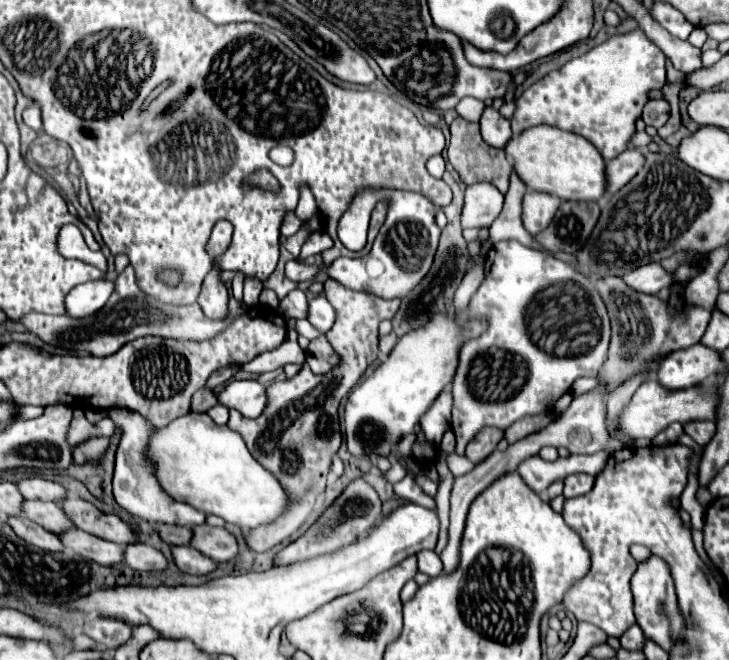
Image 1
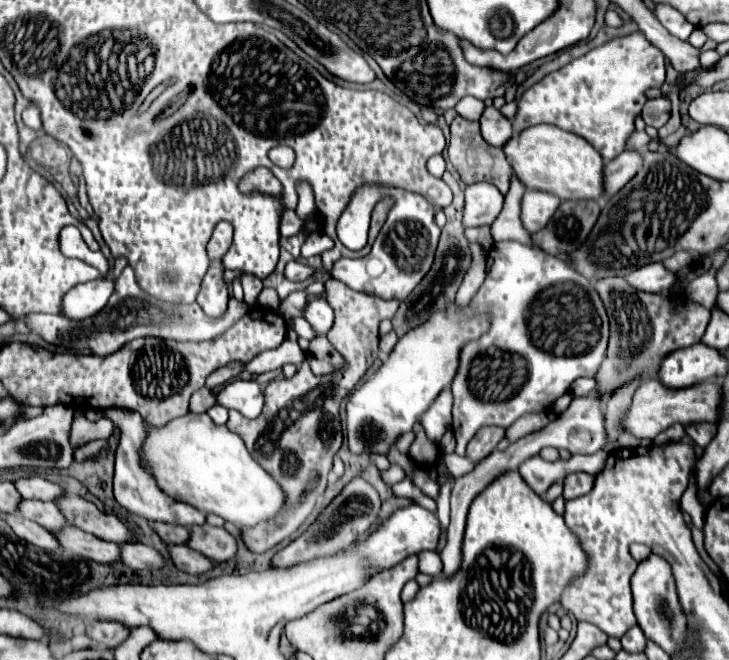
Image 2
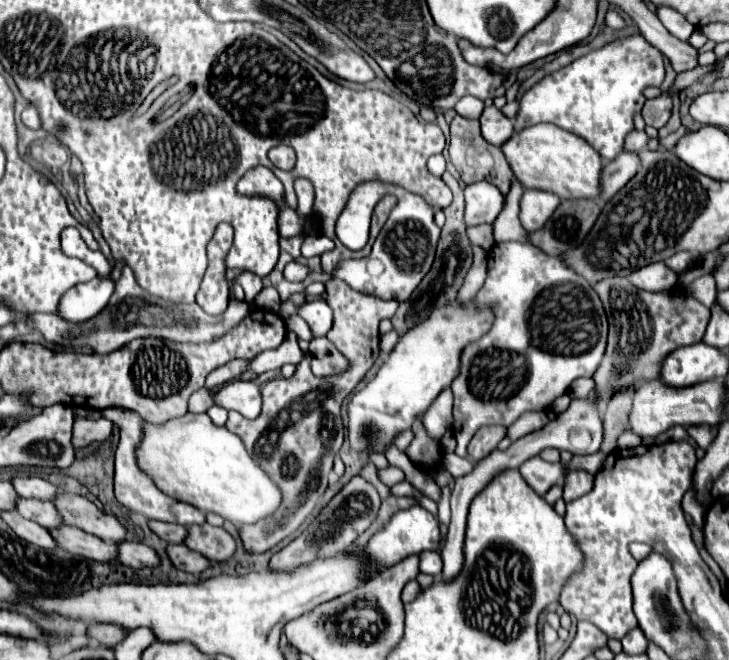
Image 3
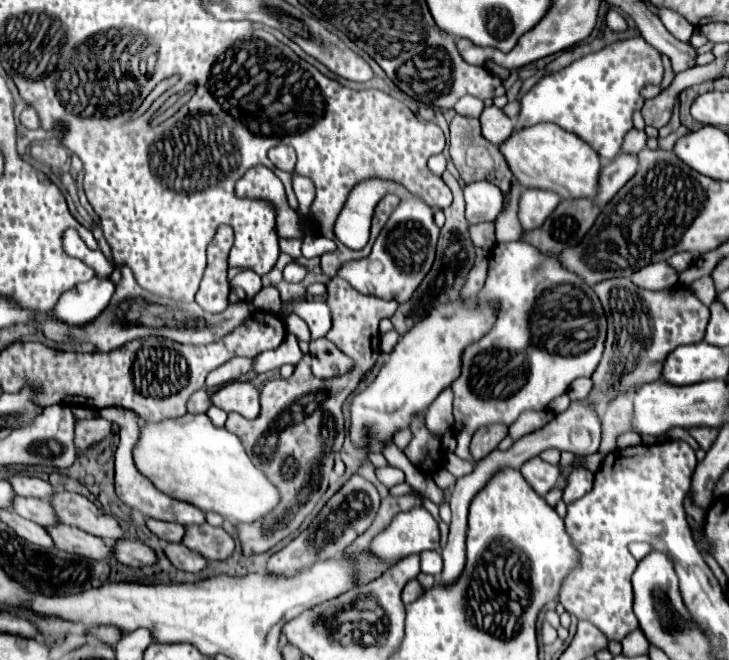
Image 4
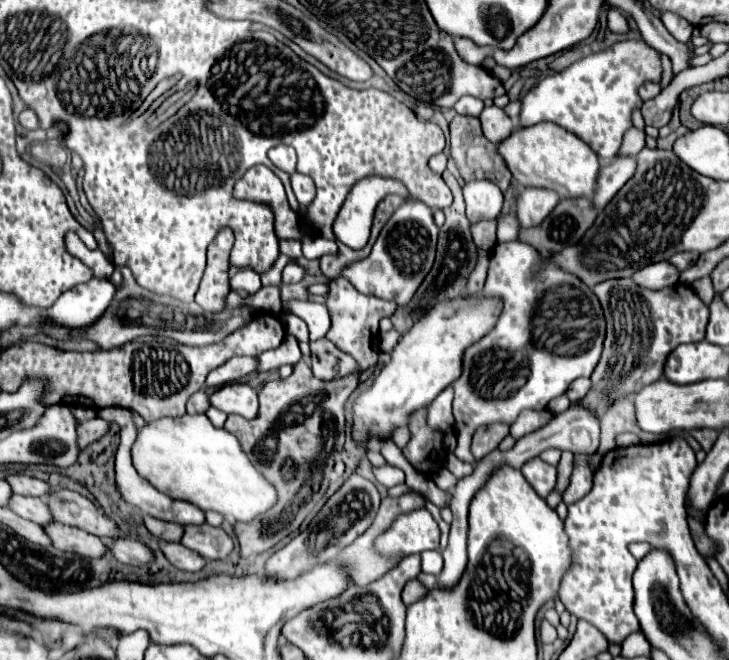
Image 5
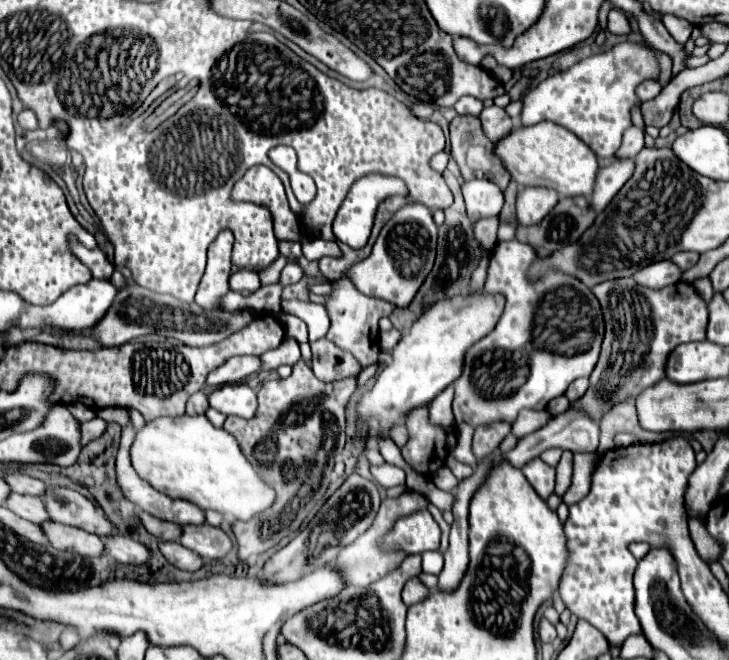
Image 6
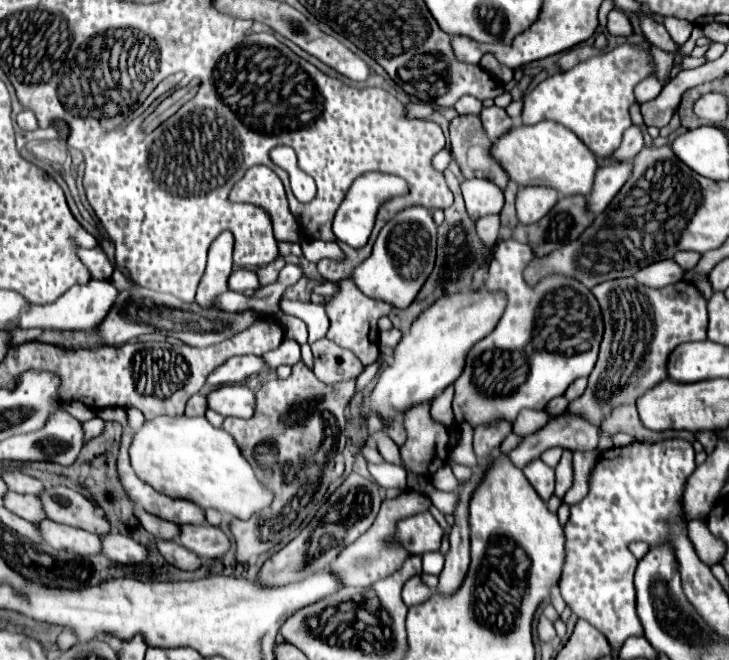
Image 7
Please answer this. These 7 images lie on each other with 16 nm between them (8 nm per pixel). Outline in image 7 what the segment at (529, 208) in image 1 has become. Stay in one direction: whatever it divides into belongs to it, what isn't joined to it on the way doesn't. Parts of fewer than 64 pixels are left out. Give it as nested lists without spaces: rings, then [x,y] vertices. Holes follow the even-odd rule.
[[[520,188],[516,194],[516,212],[520,224],[536,224],[554,208],[558,192],[552,188]]]

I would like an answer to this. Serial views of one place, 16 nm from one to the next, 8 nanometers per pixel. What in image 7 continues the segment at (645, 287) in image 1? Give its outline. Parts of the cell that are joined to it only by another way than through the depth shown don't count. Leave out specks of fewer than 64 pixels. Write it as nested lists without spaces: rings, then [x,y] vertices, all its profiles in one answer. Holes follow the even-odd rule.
[[[660,260],[660,262],[654,262],[646,268],[642,268],[640,272],[636,272],[634,278],[640,284],[646,284],[648,288],[664,288],[668,284],[680,282],[682,274],[684,274],[684,270],[674,260]]]

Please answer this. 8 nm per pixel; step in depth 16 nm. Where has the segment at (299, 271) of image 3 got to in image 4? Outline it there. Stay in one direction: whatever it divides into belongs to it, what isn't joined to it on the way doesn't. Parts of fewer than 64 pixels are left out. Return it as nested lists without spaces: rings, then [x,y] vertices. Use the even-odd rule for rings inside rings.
[[[290,262],[284,268],[284,280],[288,280],[288,282],[300,282],[300,280],[304,280],[306,274],[308,274],[308,268],[300,266],[298,262]]]

